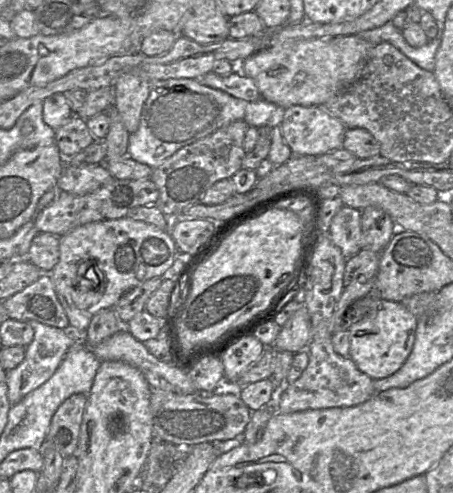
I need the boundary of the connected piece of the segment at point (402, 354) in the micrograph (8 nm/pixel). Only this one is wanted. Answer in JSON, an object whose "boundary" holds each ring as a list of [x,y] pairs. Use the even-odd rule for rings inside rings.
{"boundary":[[[375,299],[372,309],[348,329],[349,357],[372,379],[383,379],[399,370],[413,348],[418,318],[400,302]]]}

